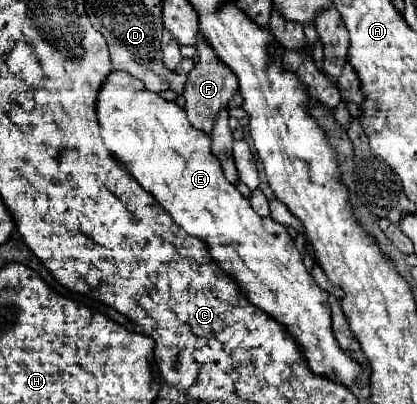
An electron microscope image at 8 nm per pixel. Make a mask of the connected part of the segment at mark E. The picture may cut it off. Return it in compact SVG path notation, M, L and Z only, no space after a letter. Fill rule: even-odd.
M115 71L107 75L103 85L99 87L95 109L103 143L129 169L129 173L139 181L139 185L143 185L159 201L159 205L173 217L173 221L179 227L207 243L213 259L225 271L229 271L235 277L235 281L241 283L241 291L253 305L257 305L273 319L289 327L293 337L301 343L305 357L309 359L311 371L315 371L317 375L335 377L337 383L351 387L355 377L361 373L361 367L339 347L333 335L331 307L327 301L329 293L323 291L313 281L313 275L305 269L303 257L297 251L287 229L269 217L259 217L253 211L249 199L245 199L235 185L227 183L221 171L221 163L211 151L211 137L201 129L195 129L189 123L187 113L175 101L165 101L159 93L147 91L141 79L135 79L125 71Z

